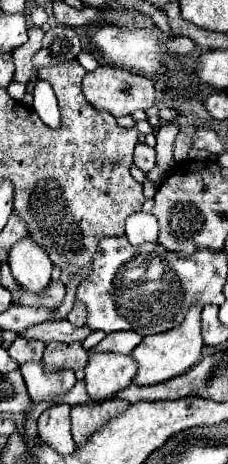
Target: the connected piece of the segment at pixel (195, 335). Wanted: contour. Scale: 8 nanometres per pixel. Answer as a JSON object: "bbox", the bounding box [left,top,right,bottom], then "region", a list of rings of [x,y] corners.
{"bbox":[131,304,203,386],"region":[[[201,304],[191,306],[187,316],[185,316],[185,320],[177,328],[173,328],[169,332],[163,332],[163,334],[155,334],[155,336],[145,336],[143,338],[143,342],[131,352],[133,360],[139,364],[139,372],[133,378],[133,384],[139,384],[139,386],[161,384],[165,380],[171,380],[175,376],[185,374],[187,370],[191,370],[203,358],[201,356],[201,350],[203,350],[201,310],[203,310]]]}

